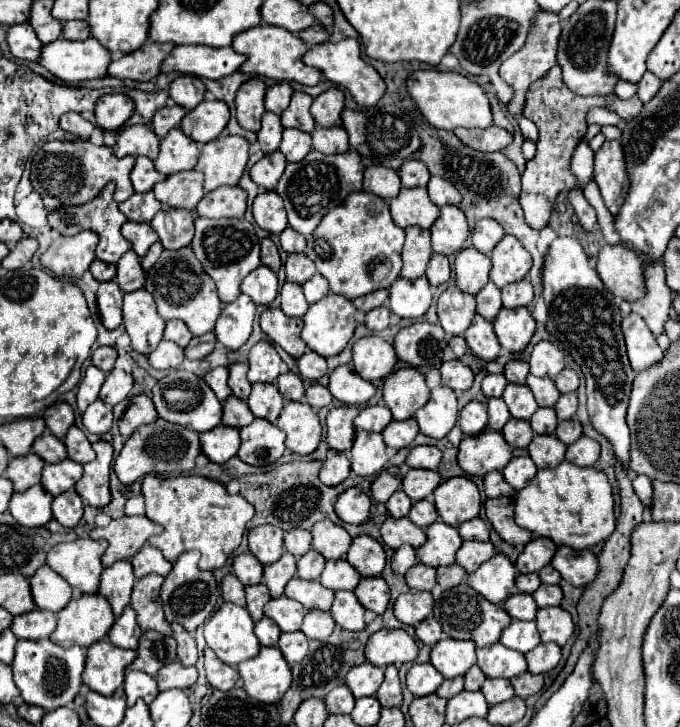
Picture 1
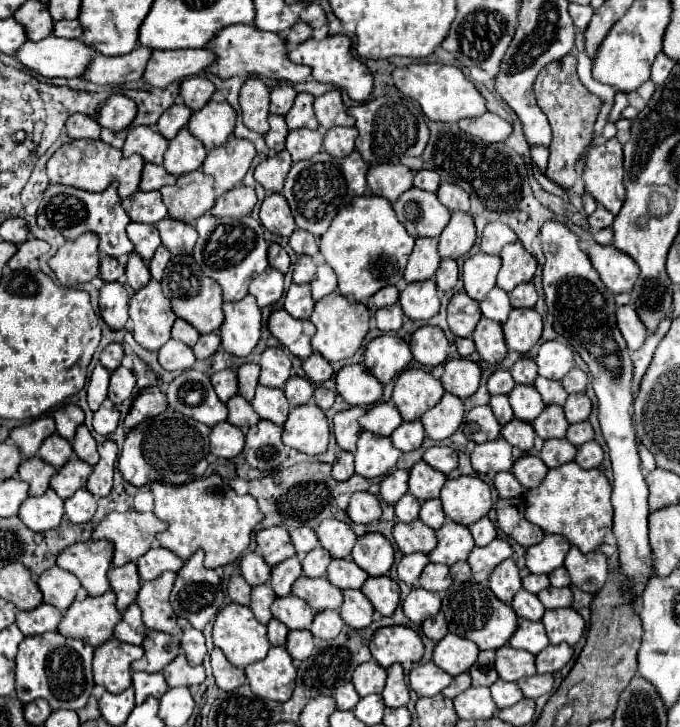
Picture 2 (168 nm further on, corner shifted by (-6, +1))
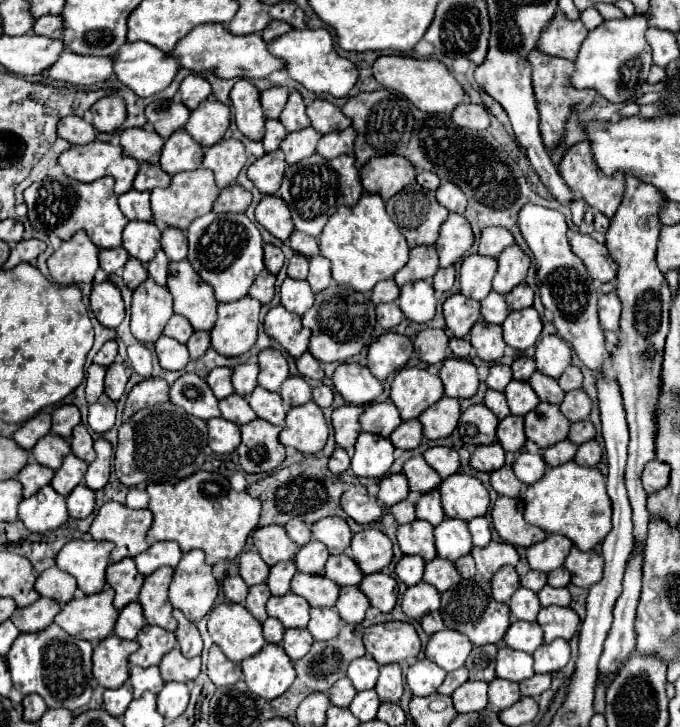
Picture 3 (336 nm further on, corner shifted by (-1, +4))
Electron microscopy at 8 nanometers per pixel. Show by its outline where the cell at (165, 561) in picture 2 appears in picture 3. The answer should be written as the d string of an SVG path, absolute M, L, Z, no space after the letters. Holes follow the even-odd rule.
M154 542L146 552L138 554L134 560L136 560L138 572L142 576L150 576L160 566L174 568L180 562L180 558L182 558L182 552L176 542Z

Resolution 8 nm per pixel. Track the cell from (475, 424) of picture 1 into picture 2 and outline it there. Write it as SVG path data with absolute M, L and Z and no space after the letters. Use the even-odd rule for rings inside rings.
M485 405L485 407L473 407L469 413L465 413L461 429L469 441L483 443L497 439L501 425L497 423L491 407Z

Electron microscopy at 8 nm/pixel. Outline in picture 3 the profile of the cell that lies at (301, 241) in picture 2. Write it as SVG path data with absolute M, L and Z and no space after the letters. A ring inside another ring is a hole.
M294 230L294 232L290 234L288 244L290 244L290 248L292 248L296 254L302 254L302 256L308 256L308 258L320 254L316 238L312 238L312 236L308 236L308 234L300 232L300 230Z

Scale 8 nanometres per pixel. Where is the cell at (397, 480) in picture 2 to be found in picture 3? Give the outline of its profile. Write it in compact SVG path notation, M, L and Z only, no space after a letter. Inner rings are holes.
M402 472L400 474L386 474L378 486L380 486L380 492L378 492L380 504L392 506L408 496L408 482Z

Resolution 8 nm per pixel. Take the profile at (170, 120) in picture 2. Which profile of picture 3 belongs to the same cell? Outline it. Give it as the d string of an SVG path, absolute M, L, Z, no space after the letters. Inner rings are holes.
M164 100L164 102L152 102L146 108L146 118L154 126L154 130L166 140L172 132L180 130L190 116L190 110L184 108L182 102Z

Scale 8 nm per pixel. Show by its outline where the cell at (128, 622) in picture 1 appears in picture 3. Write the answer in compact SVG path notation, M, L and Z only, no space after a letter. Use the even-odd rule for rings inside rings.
M130 602L128 606L124 606L120 610L114 634L124 638L124 640L134 640L136 636L132 636L132 634L138 634L142 626L144 626L144 616L142 616L140 604L138 602Z

